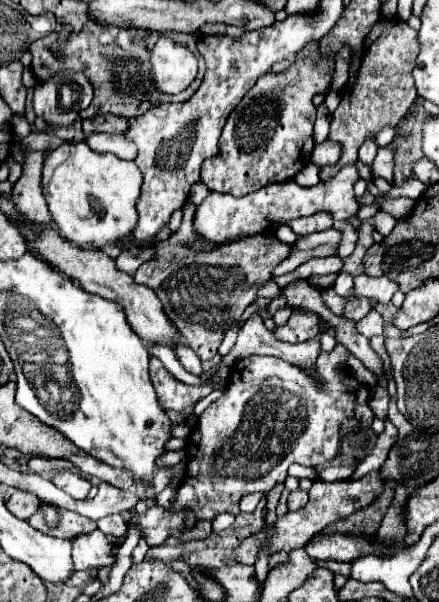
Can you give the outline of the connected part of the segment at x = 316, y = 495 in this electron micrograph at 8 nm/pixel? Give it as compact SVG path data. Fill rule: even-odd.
M370 472L366 474L364 478L360 480L354 480L354 482L332 482L332 484L324 484L324 482L314 482L312 488L308 490L310 494L310 500L304 508L300 508L298 512L288 512L286 516L278 518L276 526L274 526L274 532L270 532L268 528L264 532L260 532L258 536L252 536L252 538L246 538L244 544L236 550L236 558L242 562L242 564L254 564L256 556L258 556L258 550L262 548L262 544L268 540L268 552L274 554L276 550L294 550L294 548L300 548L306 544L306 540L310 540L316 532L320 532L326 524L330 522L336 522L340 518L346 518L350 516L352 512L360 510L362 506L370 504L382 490L382 484L380 484L380 474L378 472Z

